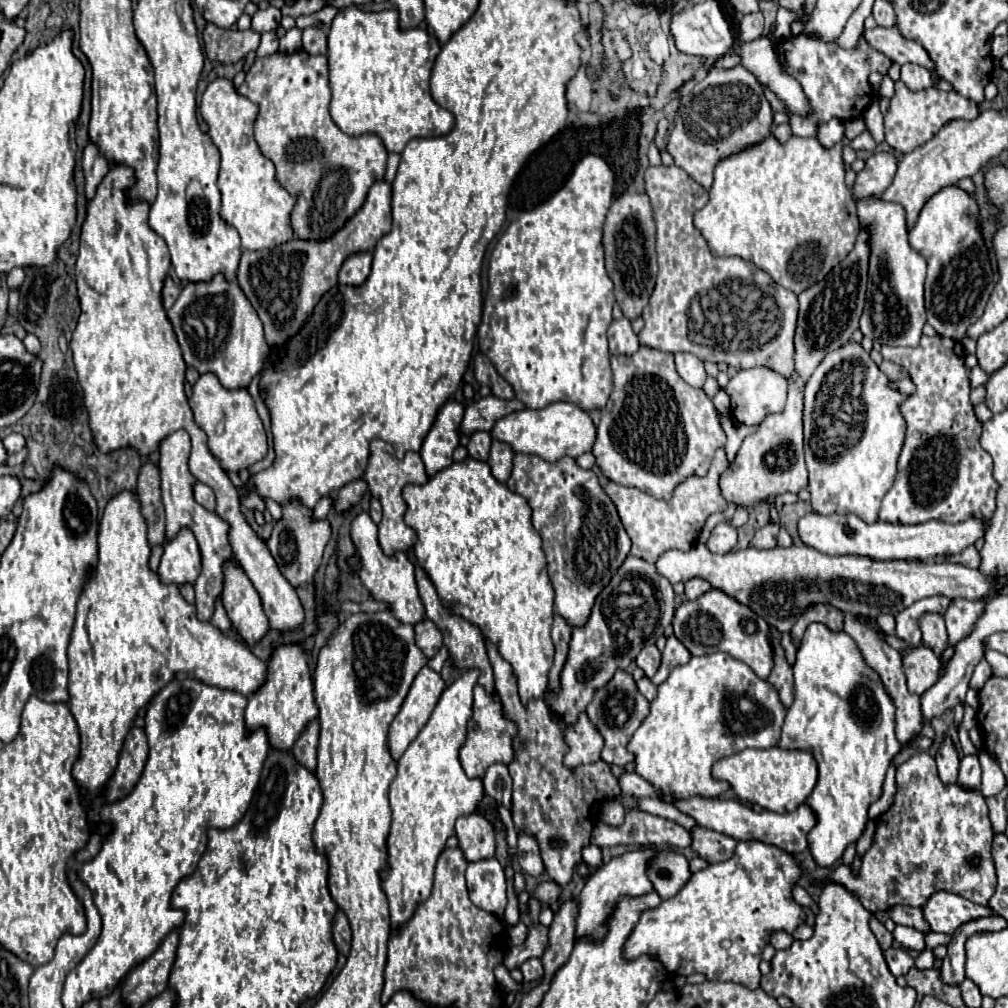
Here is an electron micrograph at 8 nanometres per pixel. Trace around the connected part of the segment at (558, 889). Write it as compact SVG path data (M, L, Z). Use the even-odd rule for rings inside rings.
M552 880L542 882L542 884L538 884L534 896L536 896L542 904L554 904L556 900L562 898L562 886L556 884L556 882L552 882Z

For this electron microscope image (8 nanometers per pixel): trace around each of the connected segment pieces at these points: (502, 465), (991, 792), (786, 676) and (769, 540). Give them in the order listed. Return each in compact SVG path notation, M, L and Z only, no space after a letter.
M494 440L492 442L492 450L490 450L490 460L488 460L488 466L492 470L492 476L498 480L498 482L506 482L510 472L512 472L512 448L504 442L498 442Z
M984 750L980 752L978 758L980 758L980 766L982 766L982 788L980 788L980 792L986 798L1000 794L1006 786L1004 774L1000 774L1000 768L996 766L996 762Z
M772 628L772 640L774 640L774 646L776 646L776 658L774 658L774 670L768 678L768 682L776 688L782 706L790 708L792 700L794 700L794 676L792 676L792 668L788 666L788 662L784 658L784 650L780 646L776 628Z
M772 510L772 524L766 524L764 528L760 528L756 532L756 536L752 540L752 546L756 546L756 548L772 548L772 546L776 546L776 540L774 540L776 532L778 532L778 512Z

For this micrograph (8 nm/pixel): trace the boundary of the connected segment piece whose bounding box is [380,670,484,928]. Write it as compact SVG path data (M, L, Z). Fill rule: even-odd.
M466 670L442 692L430 720L398 760L398 774L390 784L392 824L386 836L388 860L386 870L380 874L382 890L390 904L392 928L408 922L418 904L428 898L436 858L454 834L454 822L460 816L472 814L482 800L482 780L468 778L458 760L464 730L472 716L472 688L478 676L476 670Z

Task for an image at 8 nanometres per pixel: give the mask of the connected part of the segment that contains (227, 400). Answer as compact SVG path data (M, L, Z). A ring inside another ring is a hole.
M202 374L192 386L190 408L194 412L196 424L208 436L208 448L218 458L224 470L238 472L250 468L254 462L262 460L268 452L268 434L254 408L254 400L248 390L224 390L214 374Z

